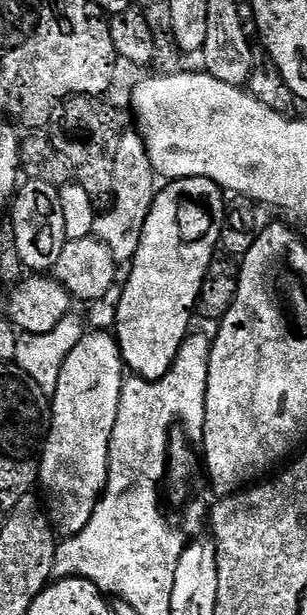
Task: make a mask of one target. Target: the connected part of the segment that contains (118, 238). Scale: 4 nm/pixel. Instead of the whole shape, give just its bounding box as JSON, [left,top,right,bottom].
[93,131,156,263]

